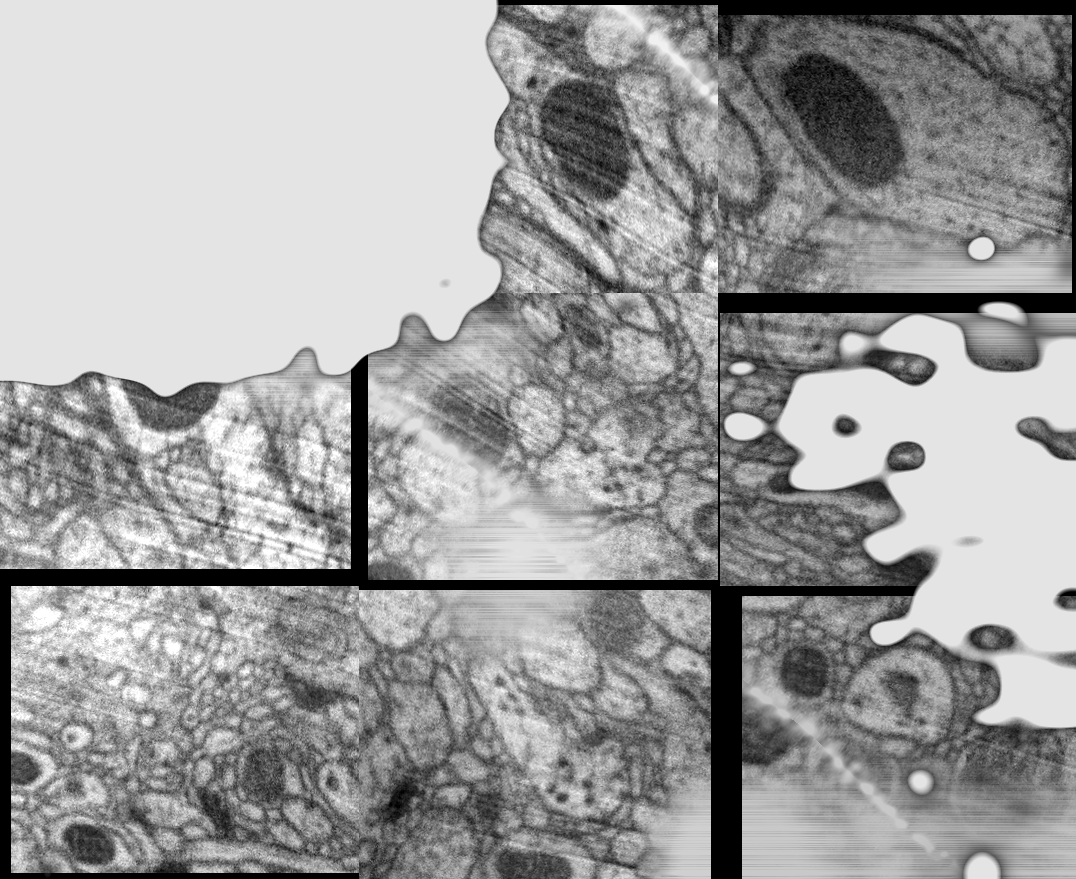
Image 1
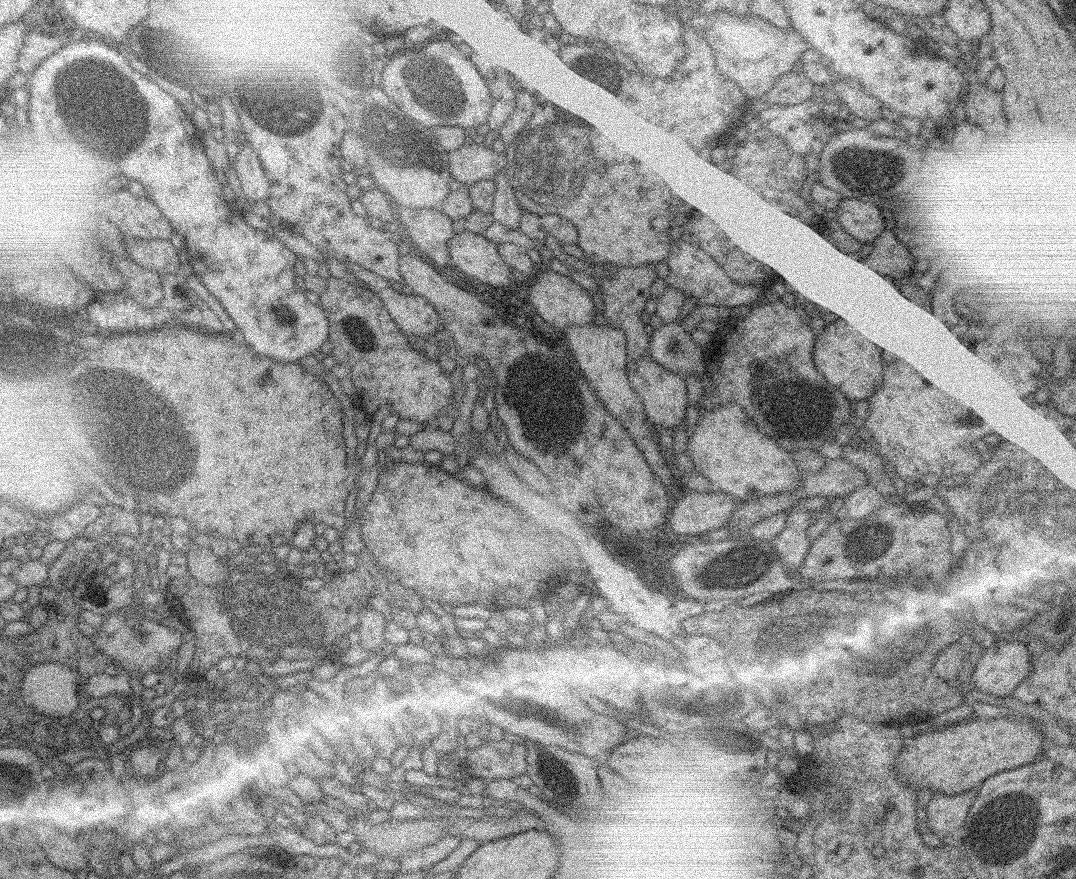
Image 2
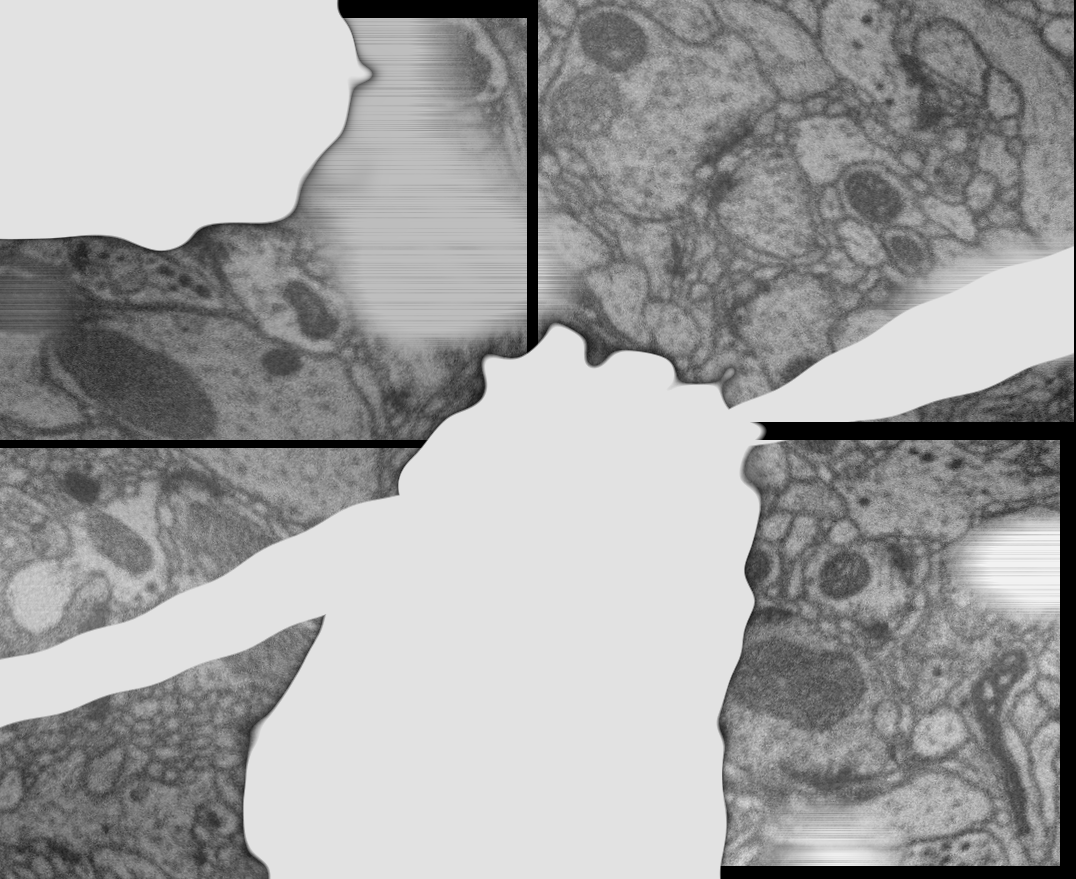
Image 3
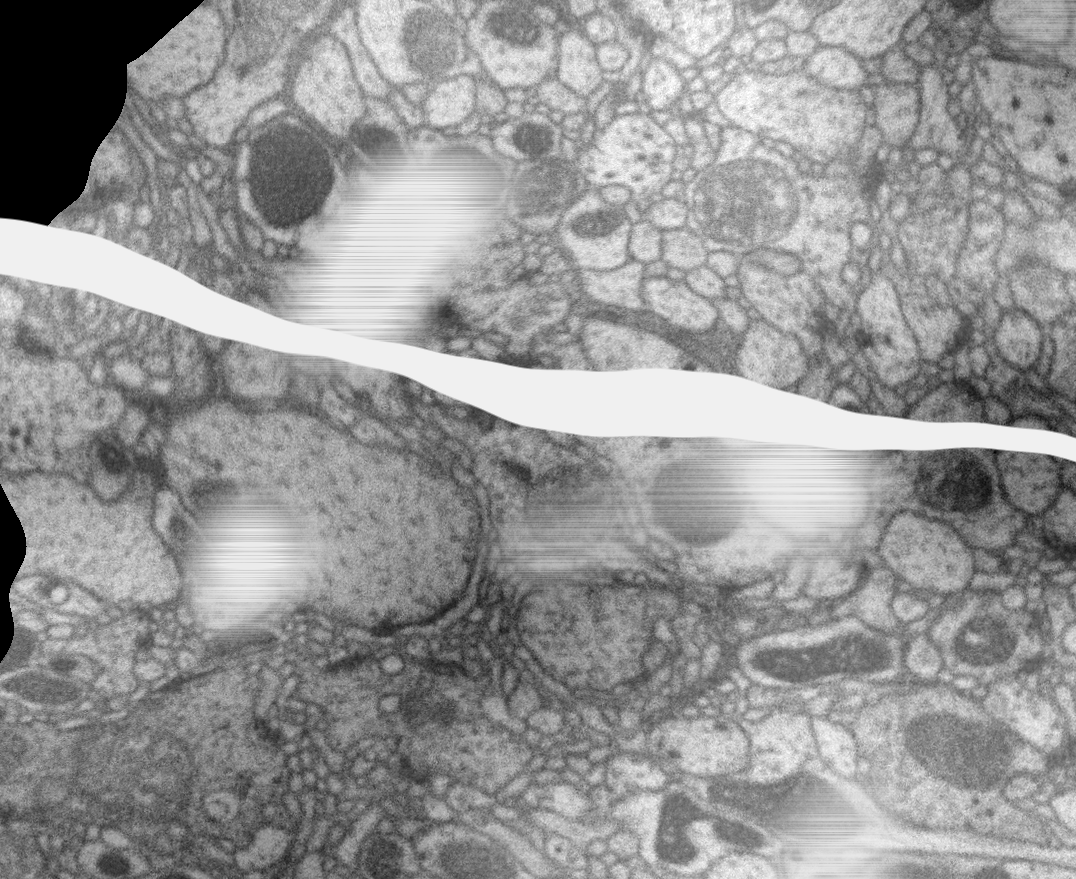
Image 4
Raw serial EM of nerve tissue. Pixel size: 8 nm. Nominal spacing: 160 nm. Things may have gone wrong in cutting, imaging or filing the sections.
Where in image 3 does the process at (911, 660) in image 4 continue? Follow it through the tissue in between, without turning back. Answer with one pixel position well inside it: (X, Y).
(804, 529)

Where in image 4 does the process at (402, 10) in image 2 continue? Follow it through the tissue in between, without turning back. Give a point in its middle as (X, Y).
(559, 98)

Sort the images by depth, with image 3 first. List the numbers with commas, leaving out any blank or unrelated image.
3, 2, 1, 4

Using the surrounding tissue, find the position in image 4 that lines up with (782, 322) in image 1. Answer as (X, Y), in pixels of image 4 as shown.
(549, 639)

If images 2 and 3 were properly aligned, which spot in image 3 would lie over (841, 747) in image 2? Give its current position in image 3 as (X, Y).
(763, 817)

